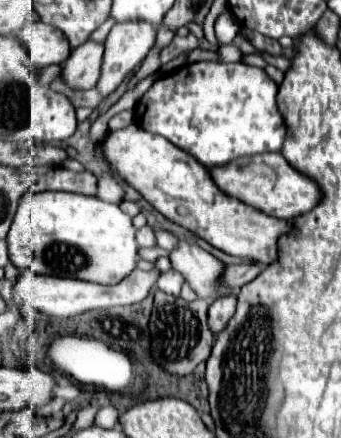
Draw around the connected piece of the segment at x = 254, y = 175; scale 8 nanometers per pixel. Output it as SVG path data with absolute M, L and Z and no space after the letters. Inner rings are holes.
M264 153L254 155L252 159L236 159L236 163L228 163L228 167L208 167L208 171L220 191L242 199L242 203L248 203L258 211L262 209L266 215L276 219L294 219L302 213L308 213L320 201L318 185L292 169L282 153Z

